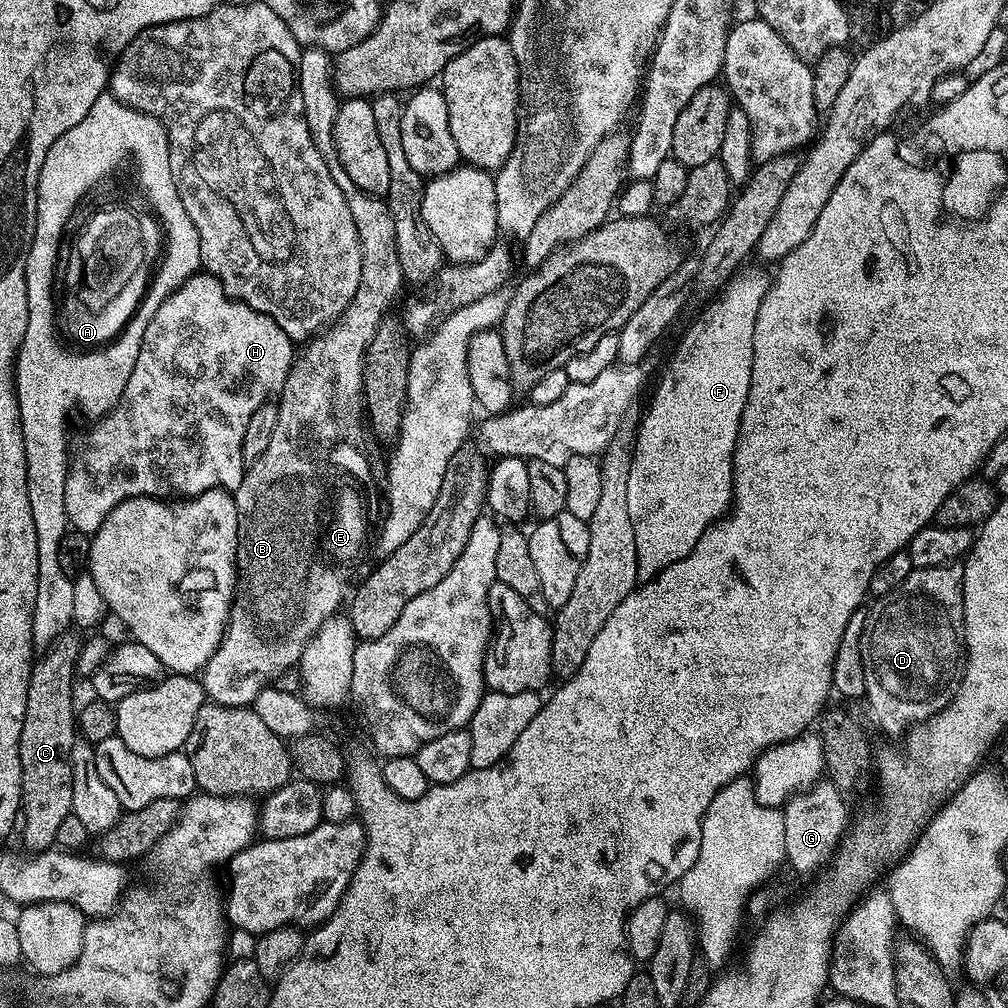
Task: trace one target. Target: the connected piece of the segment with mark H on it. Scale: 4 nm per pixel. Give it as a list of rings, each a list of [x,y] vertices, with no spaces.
[[[213,276],[190,277],[158,306],[119,403],[100,422],[84,461],[68,473],[69,525],[78,532],[94,533],[116,506],[139,496],[191,498],[212,489],[235,490],[246,471],[242,456],[246,426],[251,415],[283,389],[294,363],[292,348],[294,342],[274,318],[226,295]]]

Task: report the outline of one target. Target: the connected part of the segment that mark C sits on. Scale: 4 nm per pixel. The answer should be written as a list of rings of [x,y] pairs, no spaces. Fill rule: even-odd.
[[[76,630],[58,634],[54,642],[35,657],[26,694],[26,718],[20,735],[20,798],[22,801],[22,828],[24,844],[28,850],[48,850],[58,838],[60,823],[72,815],[74,778],[72,777],[72,751],[78,738],[78,711],[71,697],[71,684],[78,677],[77,664],[85,646],[85,637]]]

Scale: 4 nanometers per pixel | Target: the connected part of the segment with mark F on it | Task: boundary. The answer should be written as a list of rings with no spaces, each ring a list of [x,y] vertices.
[[[742,276],[735,280],[727,285],[724,297],[705,314],[704,320],[698,321],[681,338],[668,369],[661,374],[652,392],[652,401],[640,420],[640,429],[632,444],[626,506],[634,526],[636,578],[640,582],[653,580],[666,566],[686,558],[698,538],[711,525],[725,519],[734,504],[733,460],[751,394],[755,323],[770,283],[769,277],[764,276]]]

